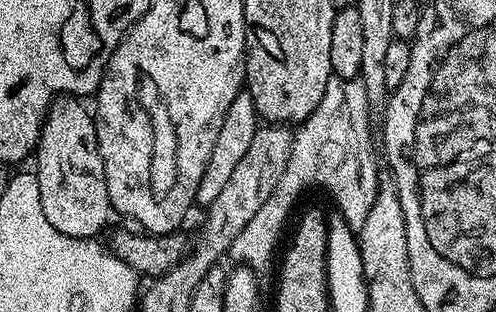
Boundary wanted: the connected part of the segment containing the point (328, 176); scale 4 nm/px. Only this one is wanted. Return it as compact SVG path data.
M333 75L327 81L326 92L318 107L297 126L293 134L290 159L278 185L229 249L229 256L237 264L263 270L276 251L296 201L313 186L327 189L348 227L359 233L374 207L381 178L376 161L378 151L377 148L375 151L372 139L370 112L372 106L361 78L344 80Z

